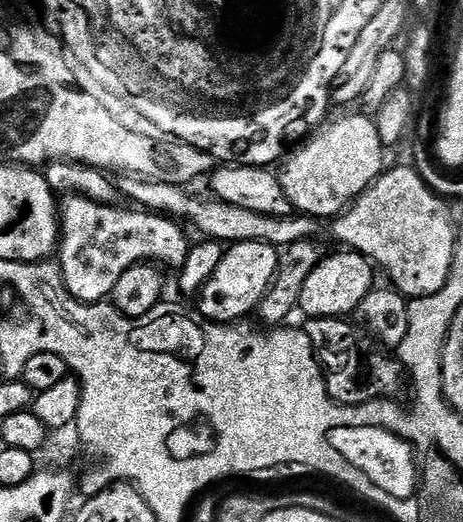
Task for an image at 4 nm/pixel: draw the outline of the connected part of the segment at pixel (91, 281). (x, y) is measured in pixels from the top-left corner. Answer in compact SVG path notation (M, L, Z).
M81 192L62 197L59 202L61 276L71 296L86 304L104 303L127 268L156 264L161 268L170 266L177 272L189 255L191 239L181 231L180 221L140 208L124 210L109 204Z

